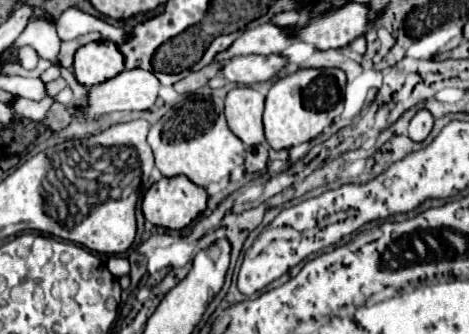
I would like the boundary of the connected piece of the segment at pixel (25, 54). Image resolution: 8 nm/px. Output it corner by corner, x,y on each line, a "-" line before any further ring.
31,46
19,48
17,58
19,58
19,64
21,64
23,68
27,68
27,70
33,70
33,68
37,66
37,62
39,62
39,54
37,54

